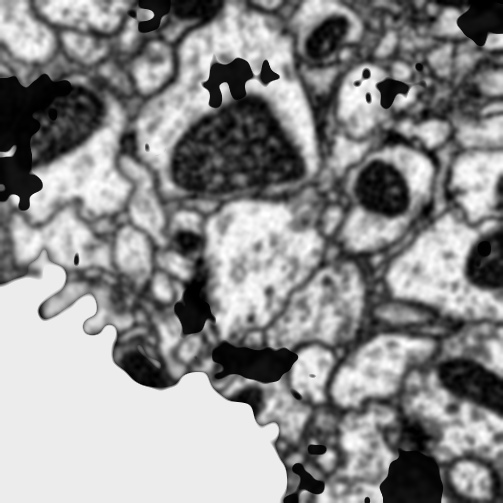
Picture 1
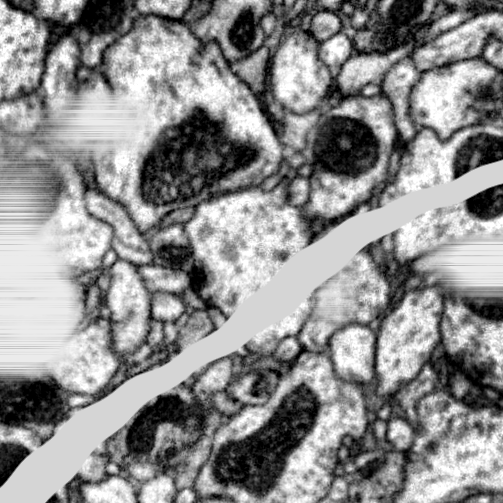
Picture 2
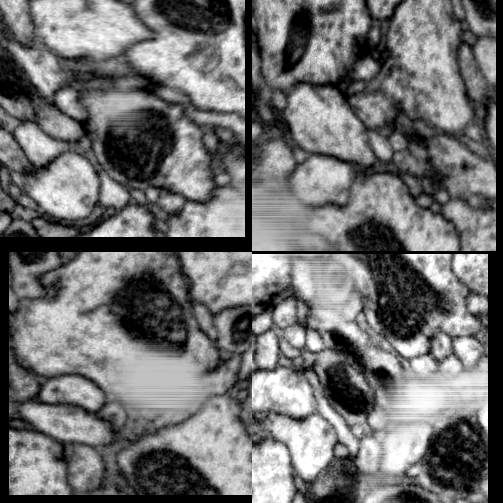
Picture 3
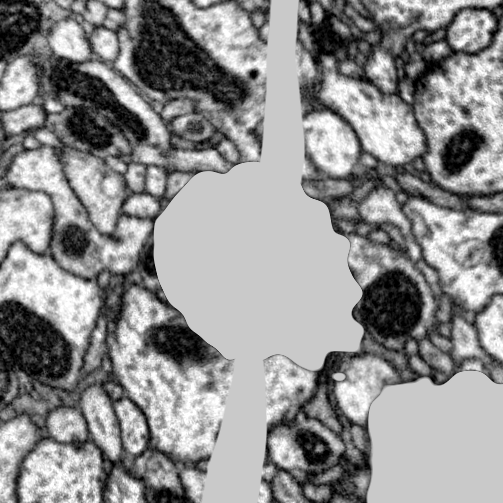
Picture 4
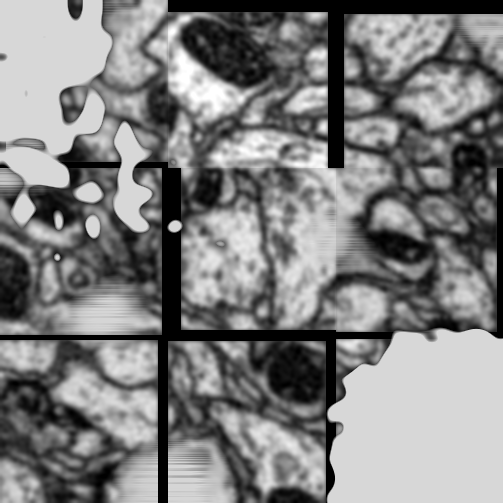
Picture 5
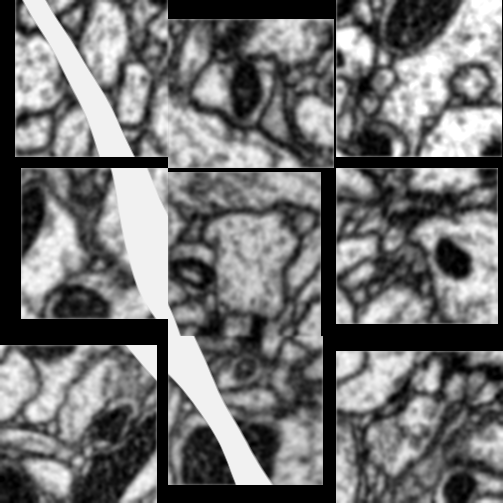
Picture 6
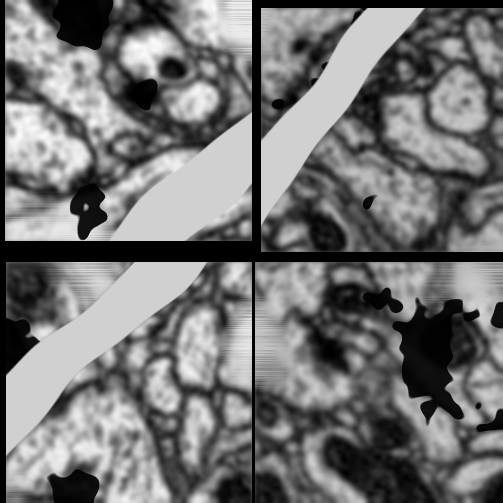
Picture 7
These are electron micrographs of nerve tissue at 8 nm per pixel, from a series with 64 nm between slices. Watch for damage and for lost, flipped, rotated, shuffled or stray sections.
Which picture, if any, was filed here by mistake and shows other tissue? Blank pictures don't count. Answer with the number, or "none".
none

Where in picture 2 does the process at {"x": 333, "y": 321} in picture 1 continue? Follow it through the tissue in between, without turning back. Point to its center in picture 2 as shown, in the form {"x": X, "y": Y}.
{"x": 355, "y": 291}

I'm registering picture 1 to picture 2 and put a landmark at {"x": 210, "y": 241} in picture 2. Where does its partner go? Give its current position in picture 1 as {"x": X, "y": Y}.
{"x": 222, "y": 244}

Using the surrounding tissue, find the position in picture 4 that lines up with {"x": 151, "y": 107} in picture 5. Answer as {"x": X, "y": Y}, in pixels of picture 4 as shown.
{"x": 70, "y": 223}

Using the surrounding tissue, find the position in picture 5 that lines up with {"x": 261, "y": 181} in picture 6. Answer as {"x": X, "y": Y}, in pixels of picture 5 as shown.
{"x": 291, "y": 252}

